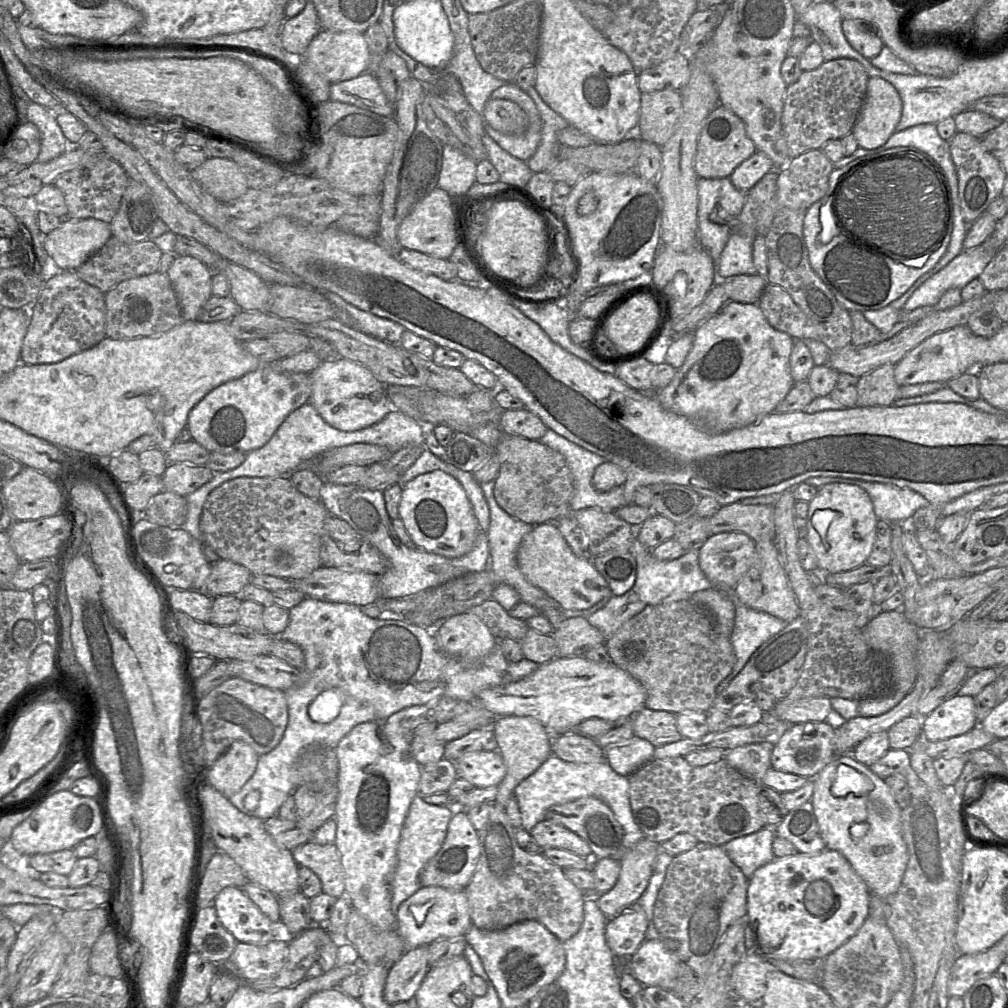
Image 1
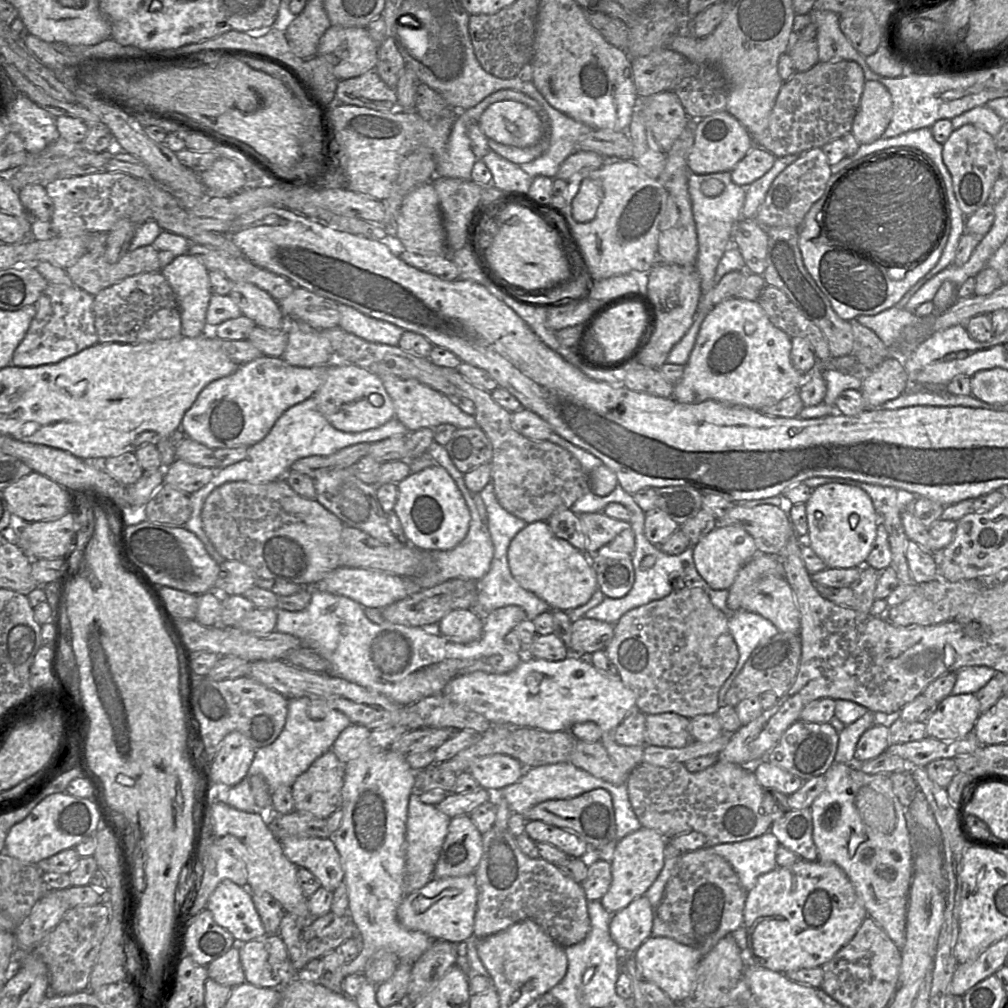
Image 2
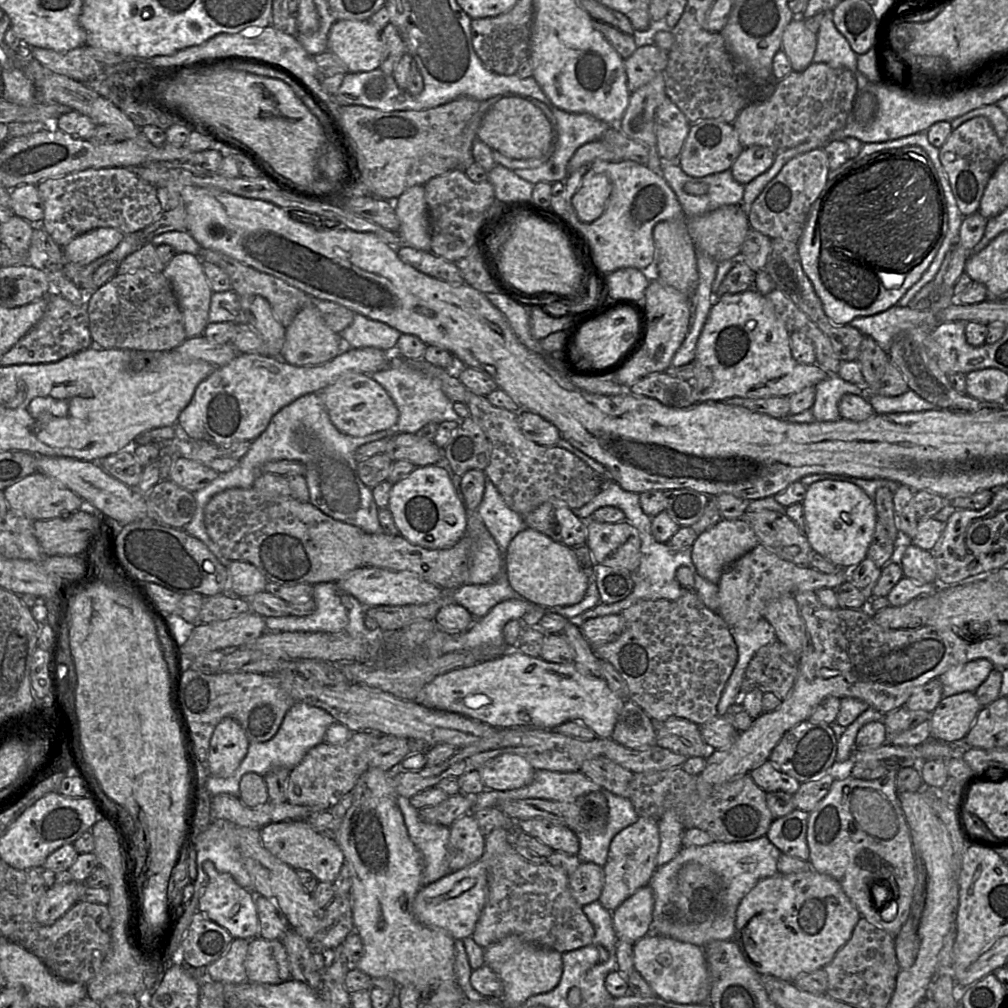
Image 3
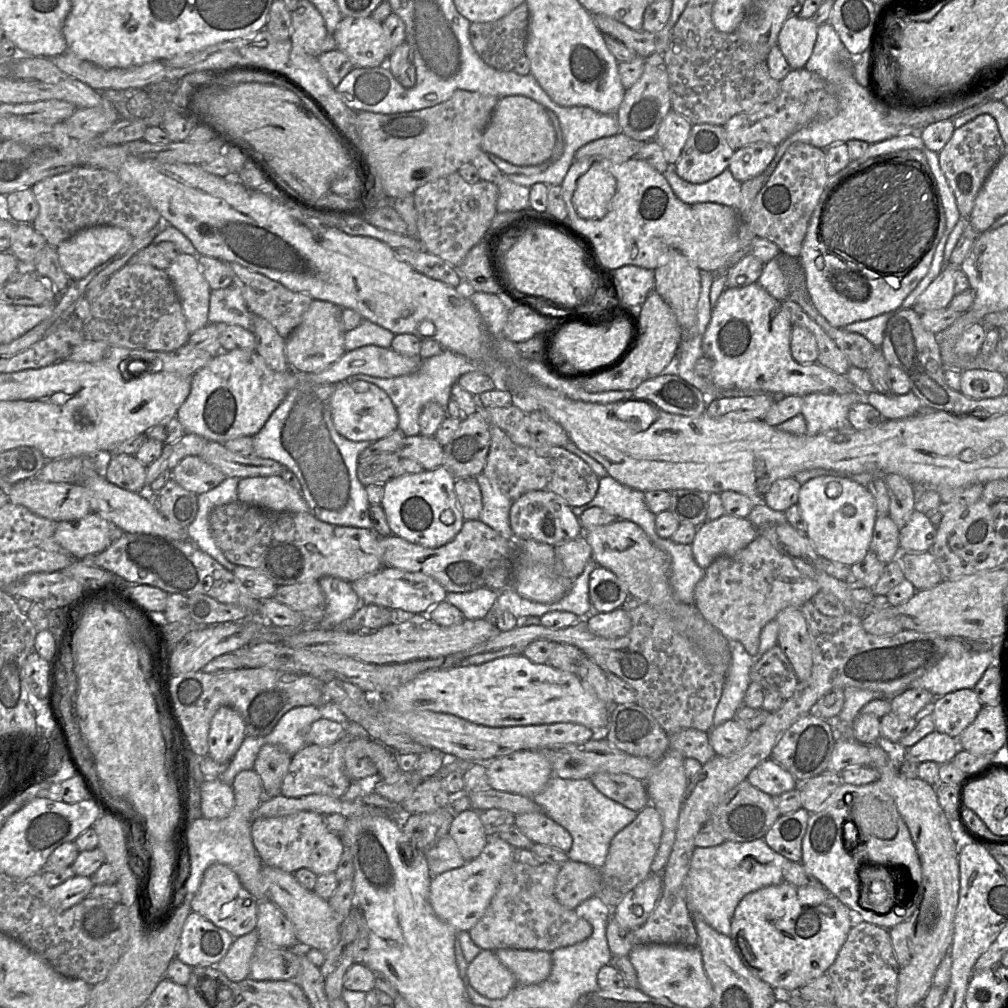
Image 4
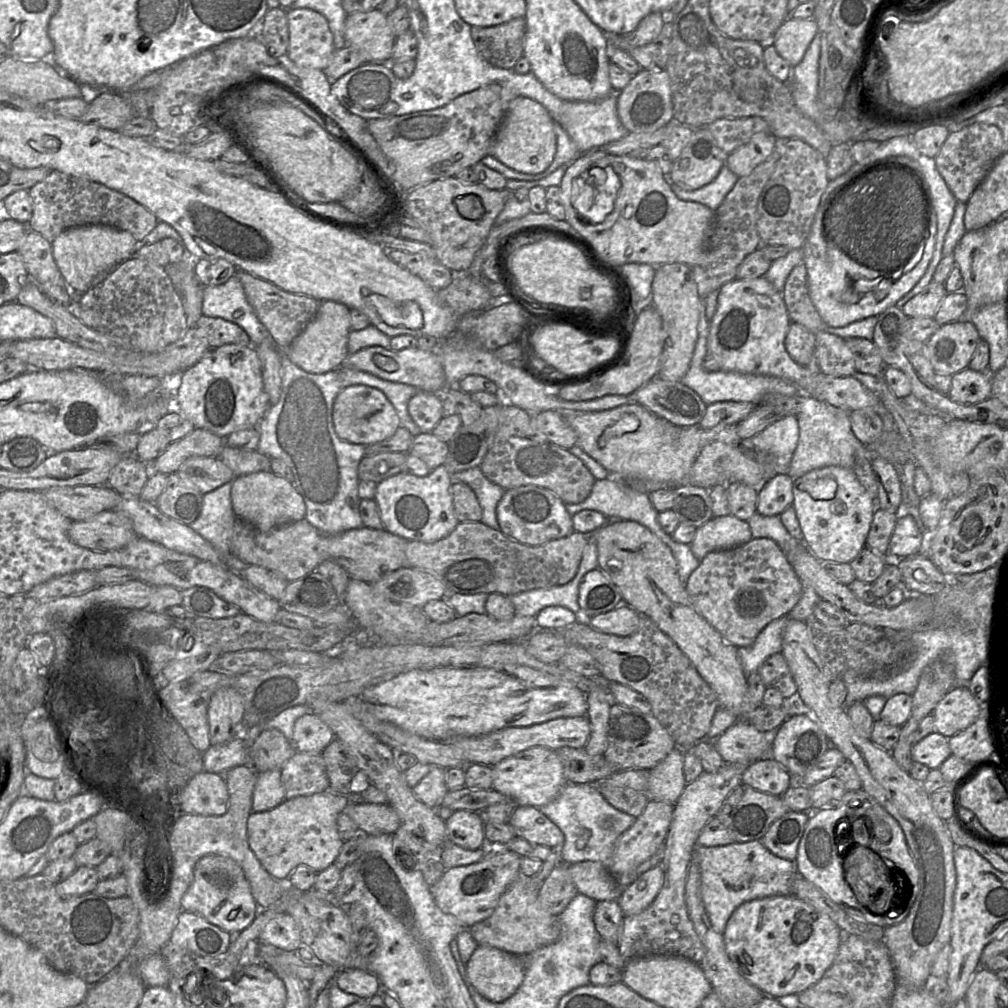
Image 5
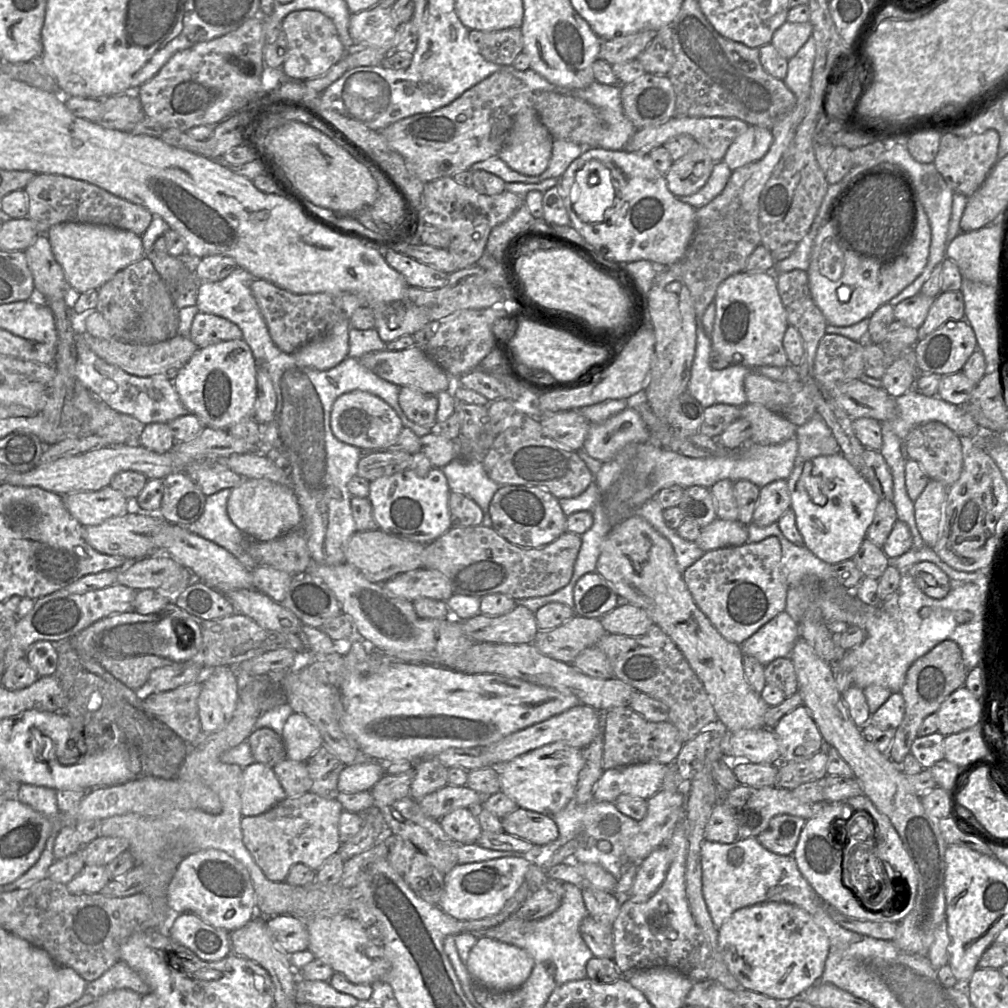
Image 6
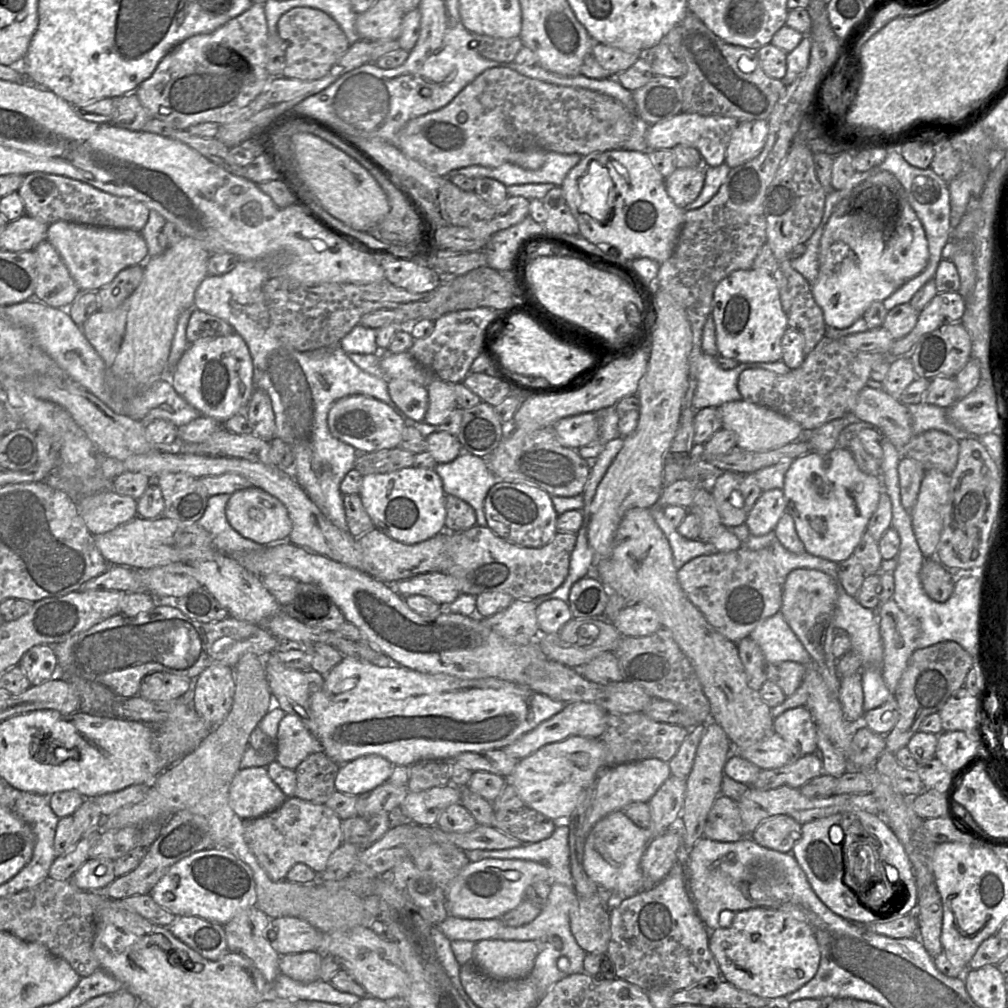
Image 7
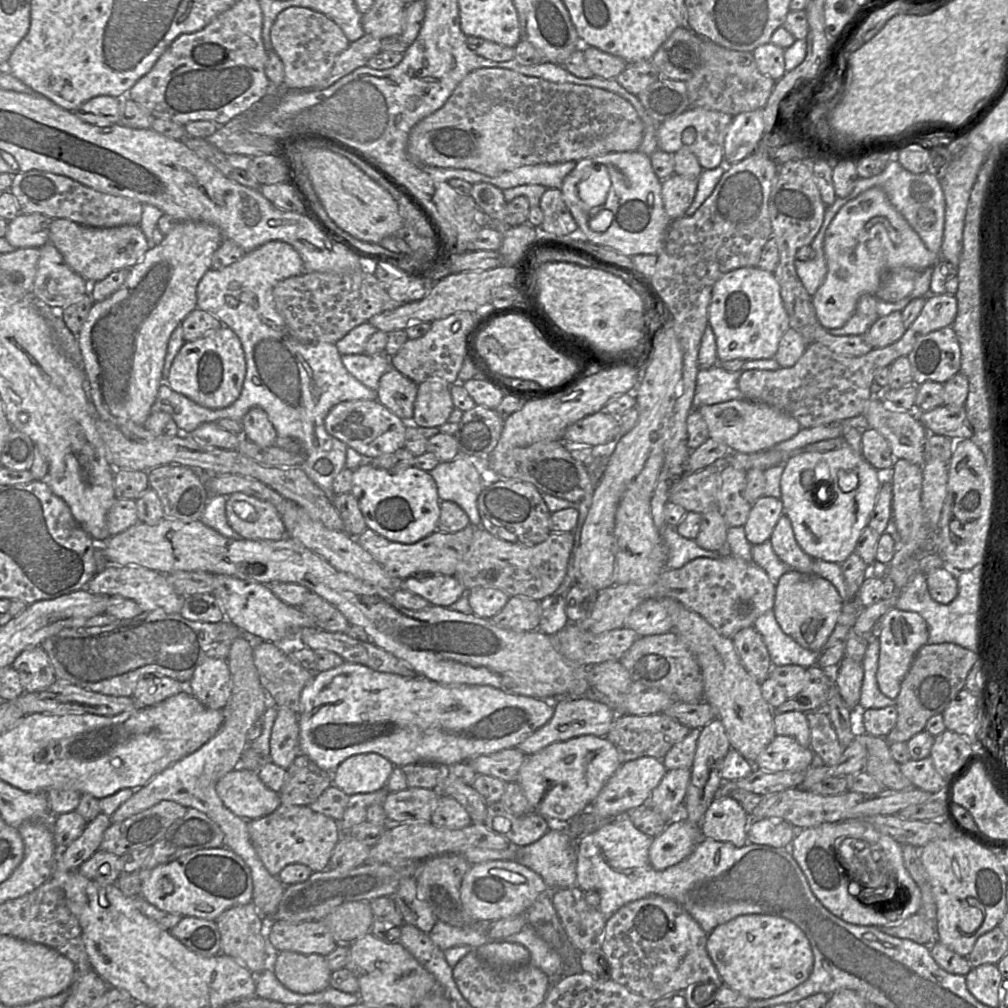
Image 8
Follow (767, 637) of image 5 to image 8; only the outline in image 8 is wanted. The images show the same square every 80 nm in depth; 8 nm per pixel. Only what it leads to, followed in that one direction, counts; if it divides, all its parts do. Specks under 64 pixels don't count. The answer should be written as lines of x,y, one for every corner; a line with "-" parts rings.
772,609
761,614
753,626
761,634
773,666
798,665
810,668
817,664
821,652
802,647
784,633

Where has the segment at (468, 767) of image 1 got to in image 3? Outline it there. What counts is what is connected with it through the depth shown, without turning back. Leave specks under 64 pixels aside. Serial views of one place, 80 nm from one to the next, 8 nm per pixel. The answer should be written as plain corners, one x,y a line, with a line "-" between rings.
505,753
485,762
479,769
486,790
512,790
530,784
535,769
523,757

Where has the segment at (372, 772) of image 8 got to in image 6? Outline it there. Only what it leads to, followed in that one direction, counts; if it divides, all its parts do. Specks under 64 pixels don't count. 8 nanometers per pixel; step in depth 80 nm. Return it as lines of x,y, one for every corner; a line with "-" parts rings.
376,759
365,763
346,765
338,779
340,792
368,791
386,774
386,764

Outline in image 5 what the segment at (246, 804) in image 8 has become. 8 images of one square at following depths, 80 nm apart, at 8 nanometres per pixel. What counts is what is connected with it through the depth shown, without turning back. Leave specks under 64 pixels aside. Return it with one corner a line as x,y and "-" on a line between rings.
280,770
257,773
252,795
252,812
271,810
286,799

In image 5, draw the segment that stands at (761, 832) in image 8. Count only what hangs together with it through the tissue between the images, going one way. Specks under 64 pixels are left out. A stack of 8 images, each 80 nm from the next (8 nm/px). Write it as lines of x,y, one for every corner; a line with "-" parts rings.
789,811
770,826
760,841
772,854
795,861
808,820
808,812

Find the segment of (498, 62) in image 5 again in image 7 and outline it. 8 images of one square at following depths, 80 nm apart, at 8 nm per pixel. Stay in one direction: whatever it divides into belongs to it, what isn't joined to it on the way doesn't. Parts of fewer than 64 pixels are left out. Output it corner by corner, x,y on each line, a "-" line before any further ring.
470,33
470,47
489,60
512,62
522,46
520,36
503,39

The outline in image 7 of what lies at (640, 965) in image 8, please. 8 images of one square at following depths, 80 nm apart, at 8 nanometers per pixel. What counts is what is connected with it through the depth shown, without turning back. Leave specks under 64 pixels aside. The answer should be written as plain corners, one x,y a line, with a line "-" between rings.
677,861
667,876
651,889
622,901
610,910
611,938
607,955
615,966
616,978
648,992
655,987
669,987
677,992
705,978
723,980
719,966
709,949
710,931
697,914
689,894
684,866

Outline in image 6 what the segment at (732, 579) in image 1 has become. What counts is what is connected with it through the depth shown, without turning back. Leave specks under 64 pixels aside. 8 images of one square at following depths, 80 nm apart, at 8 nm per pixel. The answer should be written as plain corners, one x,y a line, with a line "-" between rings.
716,517
711,523
700,529
695,540
703,550
713,550
727,546
738,546
747,542
747,525
739,520
723,520

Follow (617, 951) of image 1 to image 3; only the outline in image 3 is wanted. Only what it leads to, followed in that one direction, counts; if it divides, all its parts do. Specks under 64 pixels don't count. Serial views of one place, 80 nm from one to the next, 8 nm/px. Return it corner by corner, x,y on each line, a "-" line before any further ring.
649,885
638,889
612,912
612,923
618,940
634,945
652,929
654,894

